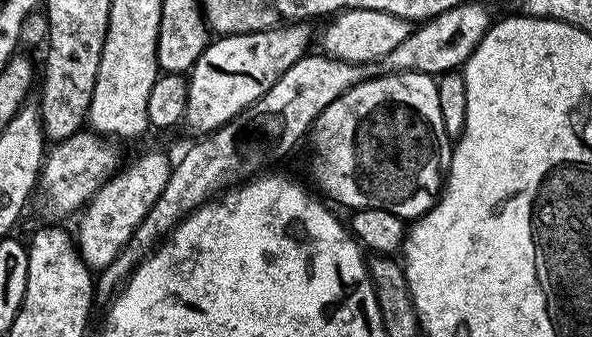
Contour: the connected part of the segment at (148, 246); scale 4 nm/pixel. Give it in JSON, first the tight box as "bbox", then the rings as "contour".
{"bbox":[94,53,373,296],"contour":[[[323,53],[304,54],[255,104],[216,131],[197,138],[197,143],[180,160],[175,160],[166,189],[162,189],[162,197],[154,201],[150,213],[146,213],[143,221],[136,226],[130,241],[120,250],[118,257],[114,257],[111,265],[99,272],[94,283],[95,294],[115,296],[132,270],[144,262],[144,258],[152,254],[161,240],[190,212],[219,196],[225,189],[263,172],[264,163],[282,158],[303,135],[305,138],[311,132],[312,122],[322,109],[326,109],[326,105],[330,105],[330,101],[342,97],[342,93],[349,91],[354,84],[373,78],[373,75],[371,63],[347,63]]]}

